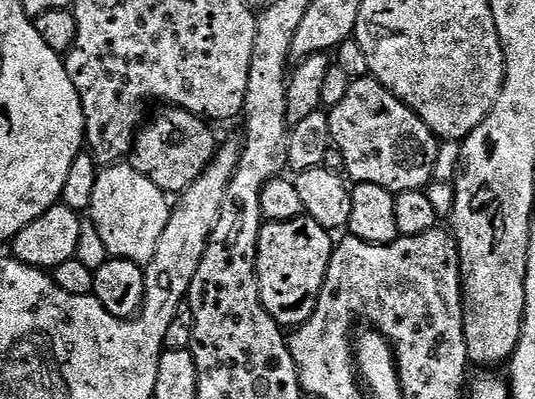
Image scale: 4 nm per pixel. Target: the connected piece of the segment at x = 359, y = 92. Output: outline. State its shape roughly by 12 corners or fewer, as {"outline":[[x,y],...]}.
{"outline":[[373,77],[329,106],[345,172],[397,195],[439,138]]}

